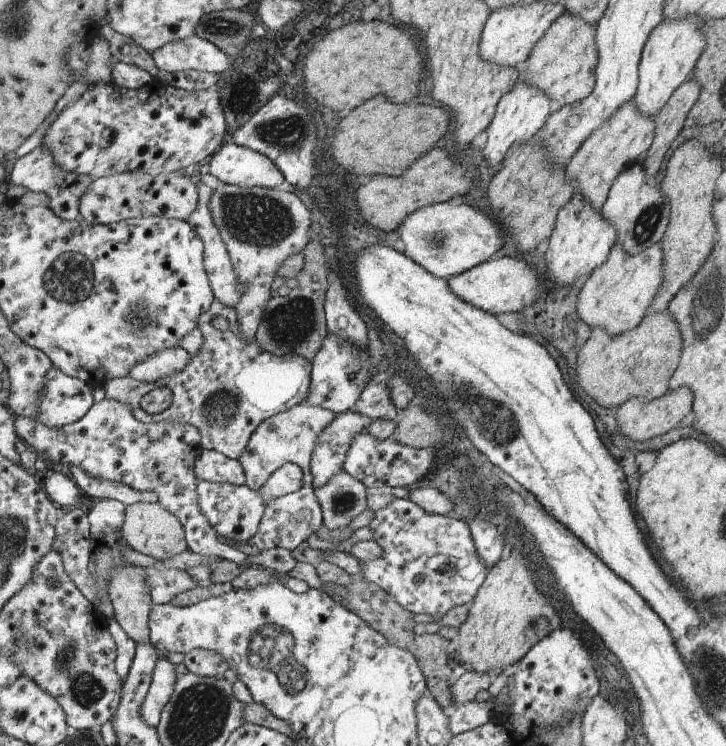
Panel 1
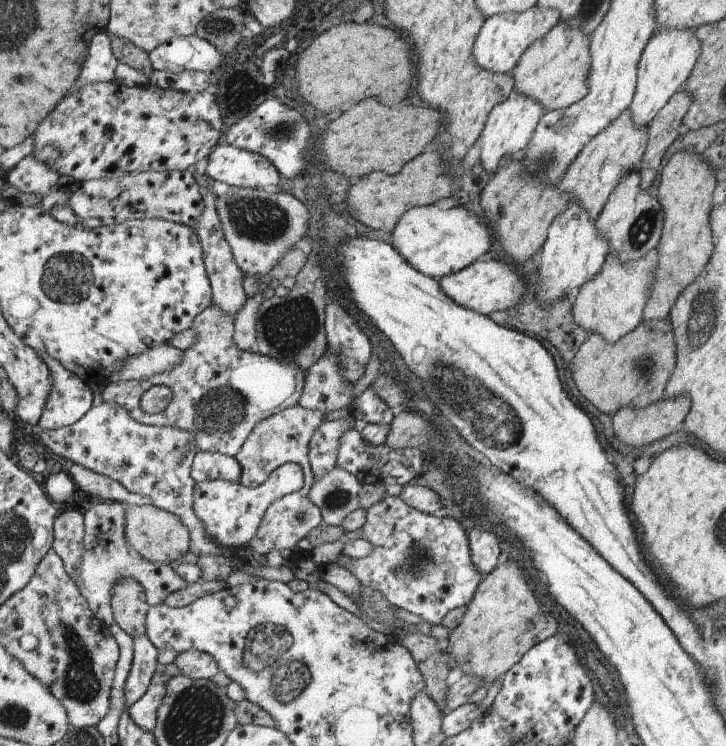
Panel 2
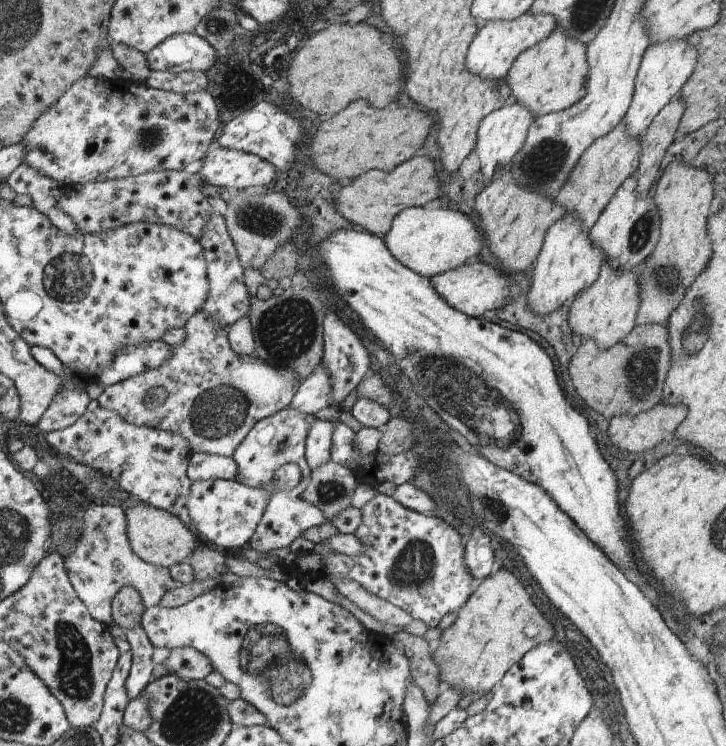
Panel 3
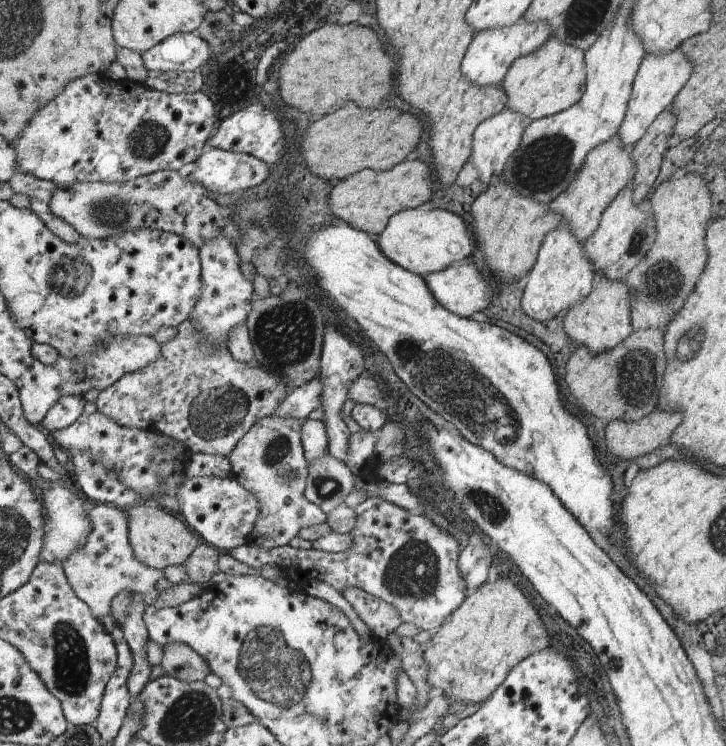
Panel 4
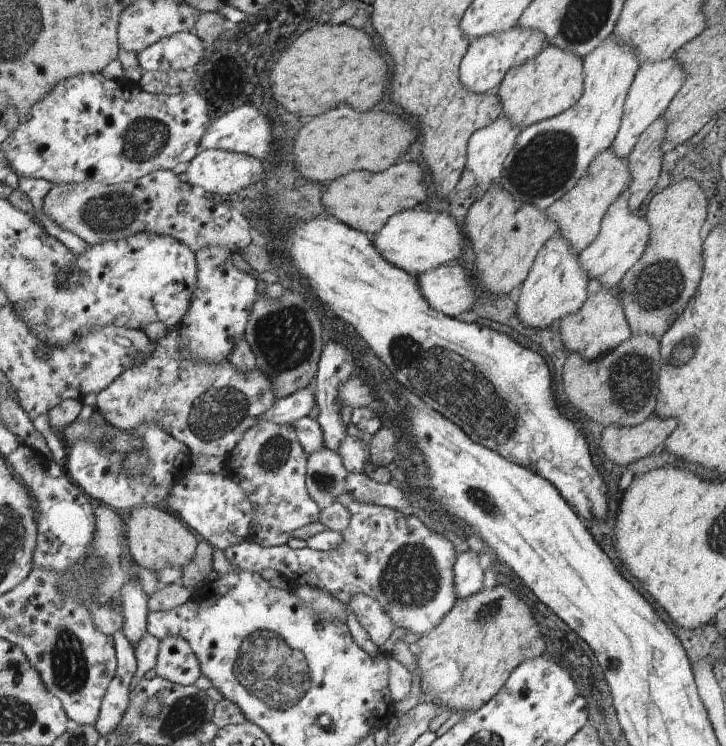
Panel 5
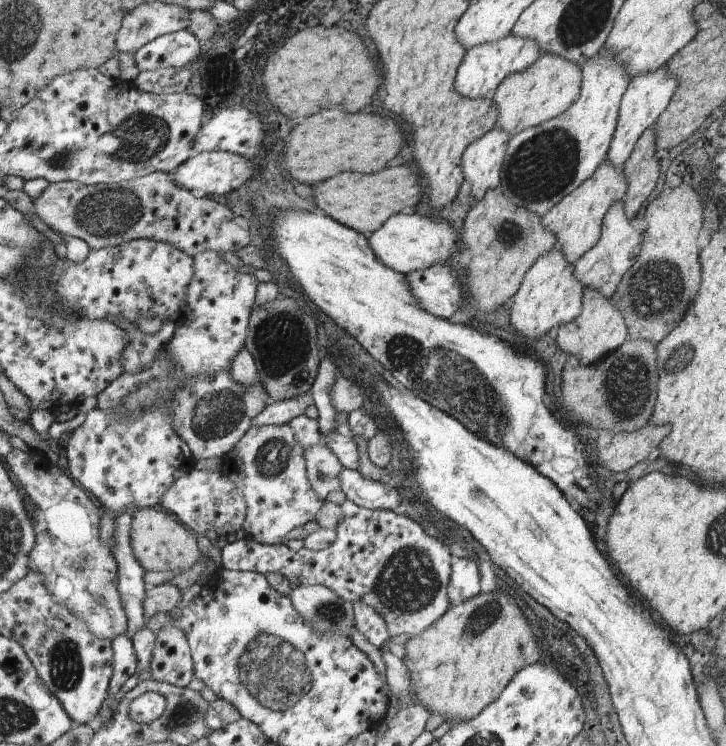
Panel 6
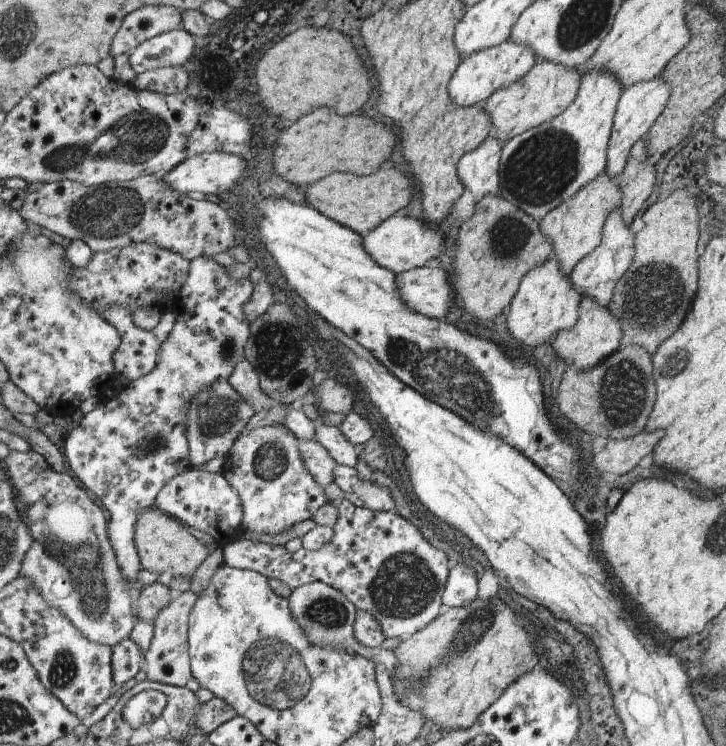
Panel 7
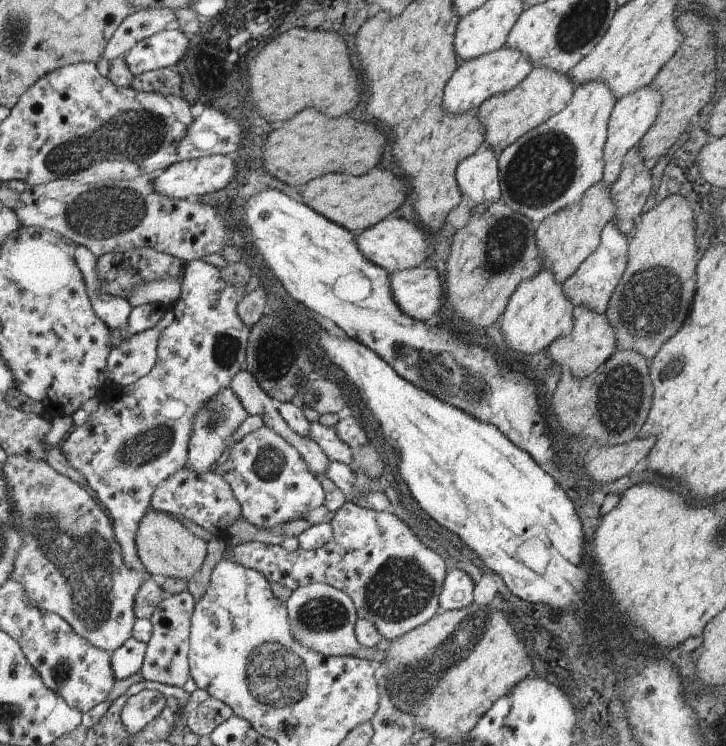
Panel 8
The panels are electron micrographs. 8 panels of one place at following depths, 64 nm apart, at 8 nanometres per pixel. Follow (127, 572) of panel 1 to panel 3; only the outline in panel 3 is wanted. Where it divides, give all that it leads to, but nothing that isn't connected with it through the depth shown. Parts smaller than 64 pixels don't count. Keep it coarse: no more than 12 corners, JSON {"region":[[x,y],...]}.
{"region":[[123,586],[112,602],[114,623],[141,626],[146,608],[137,588]]}

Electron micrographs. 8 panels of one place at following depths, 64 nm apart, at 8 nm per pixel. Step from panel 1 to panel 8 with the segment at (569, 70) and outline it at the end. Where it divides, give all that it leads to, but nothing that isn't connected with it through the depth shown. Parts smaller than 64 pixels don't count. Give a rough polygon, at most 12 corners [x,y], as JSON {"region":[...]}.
{"region":[[534,68],[478,109],[503,151],[575,98],[569,74]]}

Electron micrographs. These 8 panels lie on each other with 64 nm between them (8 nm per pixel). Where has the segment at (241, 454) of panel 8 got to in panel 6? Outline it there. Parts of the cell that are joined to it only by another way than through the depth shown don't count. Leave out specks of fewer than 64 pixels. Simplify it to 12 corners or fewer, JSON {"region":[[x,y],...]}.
{"region":[[290,423],[252,426],[221,472],[247,502],[246,533],[278,545],[317,521]]}

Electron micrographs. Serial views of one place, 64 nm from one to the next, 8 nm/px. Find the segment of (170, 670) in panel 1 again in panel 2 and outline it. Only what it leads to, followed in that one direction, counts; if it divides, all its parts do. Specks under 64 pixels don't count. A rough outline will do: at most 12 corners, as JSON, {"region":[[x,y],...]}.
{"region":[[157,671],[147,694],[131,708],[143,730],[157,724],[171,677]]}

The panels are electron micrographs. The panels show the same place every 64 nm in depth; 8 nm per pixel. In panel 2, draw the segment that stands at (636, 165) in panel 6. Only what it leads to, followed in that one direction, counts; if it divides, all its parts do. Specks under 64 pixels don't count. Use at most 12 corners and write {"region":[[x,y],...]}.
{"region":[[682,88],[647,125],[648,148],[639,162],[641,186],[655,178],[692,104]]}

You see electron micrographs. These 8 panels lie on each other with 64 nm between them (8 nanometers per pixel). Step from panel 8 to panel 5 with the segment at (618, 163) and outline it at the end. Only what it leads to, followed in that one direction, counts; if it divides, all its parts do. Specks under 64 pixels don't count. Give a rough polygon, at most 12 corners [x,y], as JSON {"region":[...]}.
{"region":[[676,54],[639,64],[613,150],[629,158],[641,133],[685,84]]}

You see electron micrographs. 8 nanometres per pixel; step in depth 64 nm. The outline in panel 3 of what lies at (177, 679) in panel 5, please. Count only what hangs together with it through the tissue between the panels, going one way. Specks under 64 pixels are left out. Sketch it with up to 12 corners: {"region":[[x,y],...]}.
{"region":[[192,647],[173,649],[165,666],[187,681],[207,678],[211,658]]}

